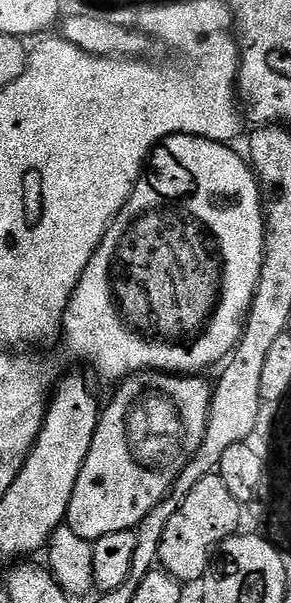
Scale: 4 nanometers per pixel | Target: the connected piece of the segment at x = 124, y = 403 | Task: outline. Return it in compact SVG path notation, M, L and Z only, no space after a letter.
M145 370L142 374L132 374L130 378L118 383L117 389L119 389L119 391L112 396L111 403L109 403L108 406L106 403L106 405L102 407L95 439L91 445L91 451L85 460L85 464L81 468L81 472L77 476L77 484L73 488L73 500L69 500L65 524L70 530L77 532L77 536L81 536L86 542L94 543L96 538L109 536L109 532L135 530L141 524L141 520L145 520L145 516L149 516L149 512L153 508L157 508L167 499L167 495L170 494L173 484L177 480L177 476L185 468L188 460L195 455L197 448L201 448L201 444L205 440L207 421L209 420L209 412L211 411L211 398L213 395L212 383L207 383L205 379L206 377L203 376L180 376L157 370Z

